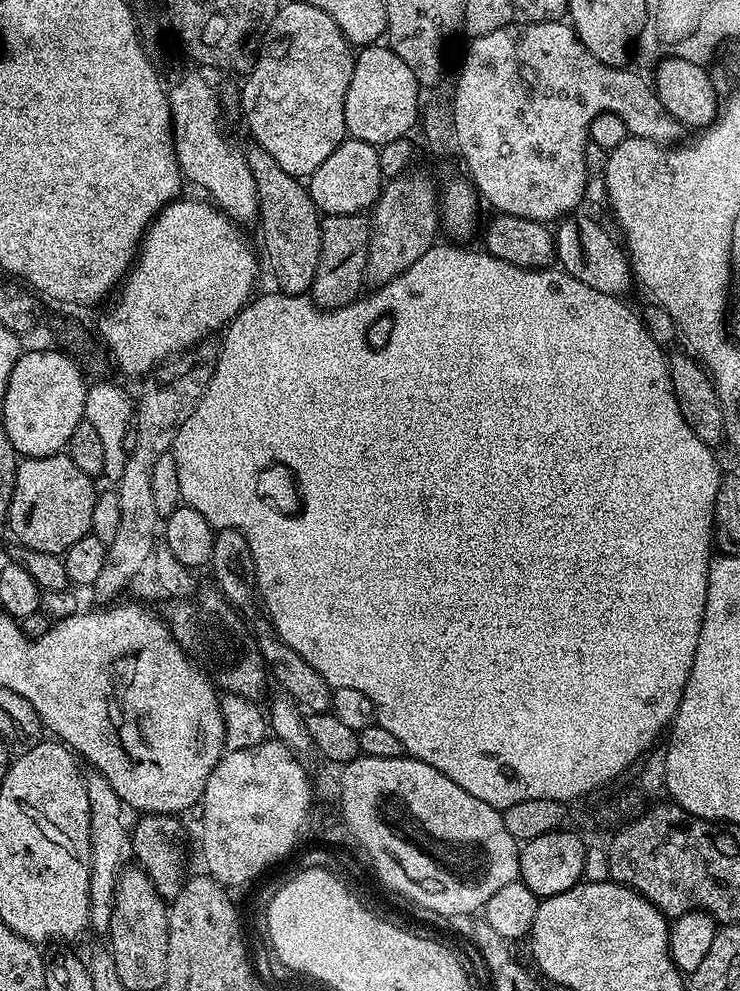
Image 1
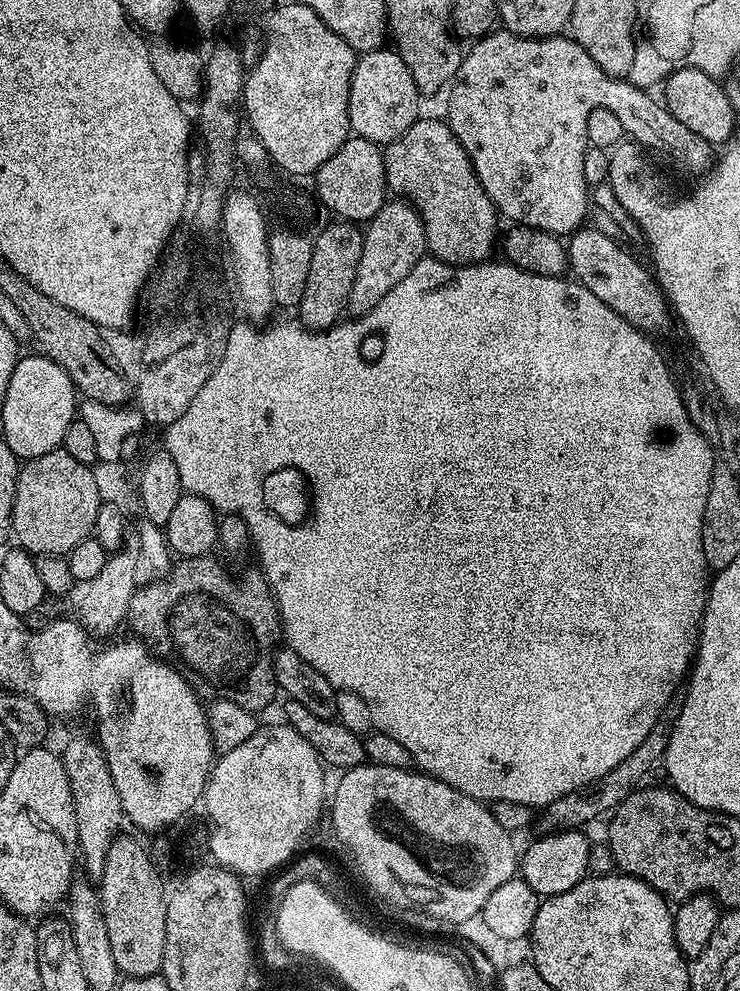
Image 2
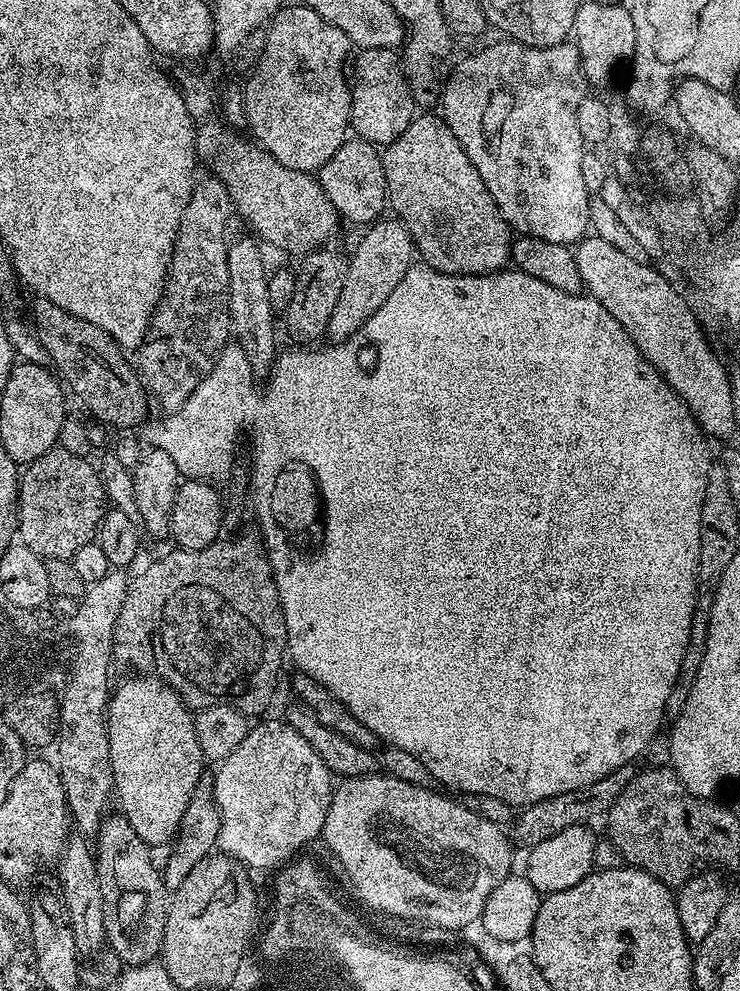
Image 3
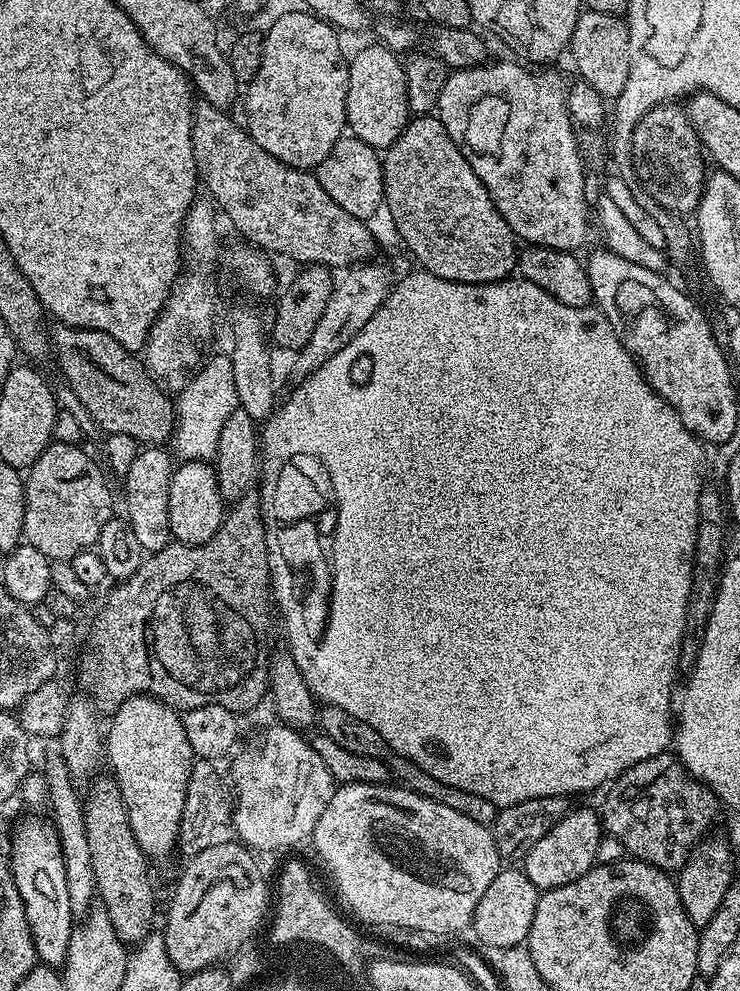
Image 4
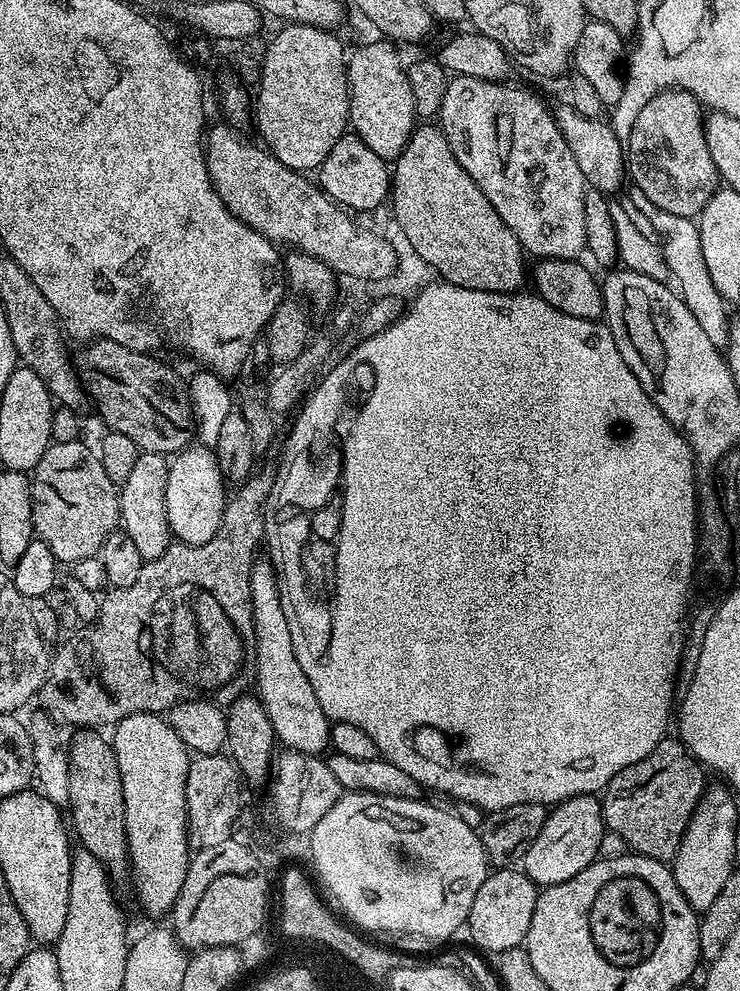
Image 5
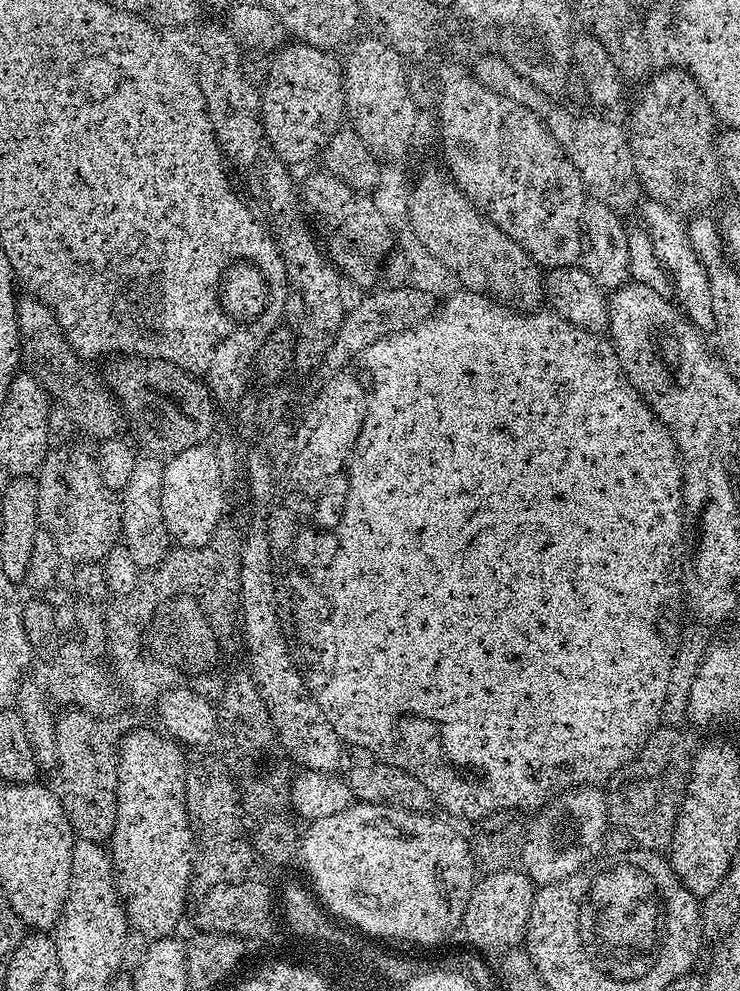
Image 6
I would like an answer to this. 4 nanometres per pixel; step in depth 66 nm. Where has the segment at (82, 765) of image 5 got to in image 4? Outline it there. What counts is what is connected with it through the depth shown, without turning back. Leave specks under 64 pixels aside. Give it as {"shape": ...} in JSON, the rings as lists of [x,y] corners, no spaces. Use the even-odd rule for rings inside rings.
{"shape":[[[115,779],[91,781],[92,789],[88,798],[83,801],[87,841],[90,842],[90,862],[93,863],[94,878],[99,903],[109,916],[118,938],[125,946],[137,946],[153,931],[152,923],[156,920],[156,892],[152,889],[152,876],[148,873],[149,857],[145,856],[142,846],[138,846],[138,838],[134,838],[134,830],[130,830],[130,814],[126,810],[126,802],[120,793]]]}

